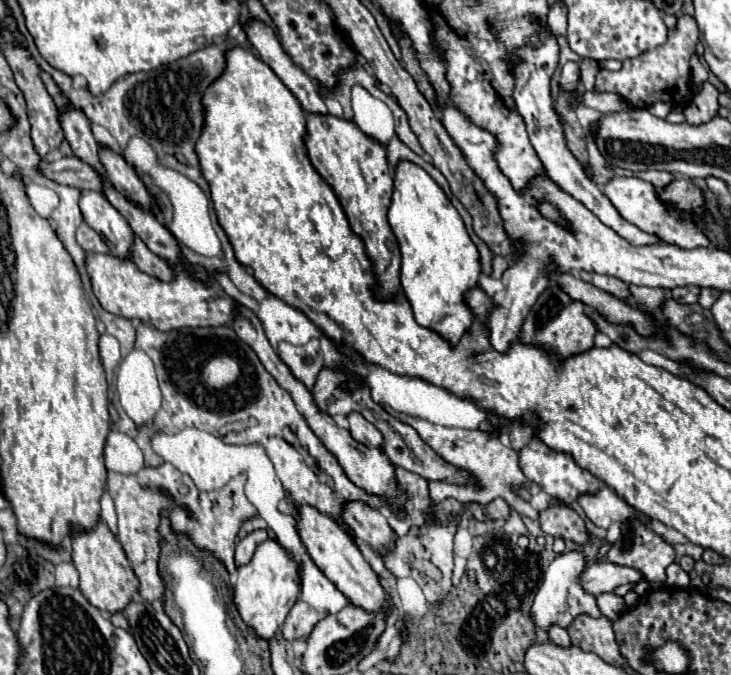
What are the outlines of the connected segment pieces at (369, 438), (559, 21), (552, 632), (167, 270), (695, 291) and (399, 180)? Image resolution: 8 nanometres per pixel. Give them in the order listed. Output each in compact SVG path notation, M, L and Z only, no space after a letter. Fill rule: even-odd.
M350 413L348 415L350 421L350 433L358 443L364 443L366 447L382 447L384 437L380 435L380 431L368 423L360 413Z
M554 3L550 7L550 11L548 11L546 21L548 21L548 25L552 27L552 31L556 35L566 35L566 13L568 11L566 11L566 7L562 3Z
M550 625L550 627L548 627L548 637L550 637L556 645L560 645L560 647L568 647L568 645L570 645L570 639L568 639L566 629L562 629L560 625Z
M134 235L134 243L130 247L132 253L132 261L140 267L140 271L148 273L148 275L156 275L158 279L172 279L172 267L166 259L154 255L138 235Z
M694 285L674 287L674 289L672 289L672 299L678 301L678 303L684 303L684 305L696 303L696 301L698 301L698 295L700 295L700 287L694 287Z
M398 161L394 169L394 193L388 223L400 247L400 285L422 327L430 327L456 343L472 323L464 307L464 291L478 285L480 255L470 241L464 221L438 183L418 165Z

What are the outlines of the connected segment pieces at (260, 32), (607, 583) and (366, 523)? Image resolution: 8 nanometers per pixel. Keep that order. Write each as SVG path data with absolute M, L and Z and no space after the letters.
M252 21L248 25L248 41L258 57L276 73L276 77L296 95L304 111L310 113L328 113L318 87L312 79L290 59L290 55L282 49L276 33L264 25L262 21Z
M600 561L600 563L590 565L584 571L584 575L580 577L580 583L588 593L600 595L600 593L606 593L606 591L614 591L620 585L636 583L642 577L644 575L634 567L616 565L612 561Z
M348 501L342 507L340 519L354 531L356 537L370 543L374 549L392 549L392 529L382 513L362 501Z

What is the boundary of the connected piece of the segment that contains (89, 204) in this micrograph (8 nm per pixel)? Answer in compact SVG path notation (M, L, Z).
M82 191L80 211L84 221L102 235L112 255L128 255L128 243L132 243L132 229L128 221L110 205L110 201L96 191Z

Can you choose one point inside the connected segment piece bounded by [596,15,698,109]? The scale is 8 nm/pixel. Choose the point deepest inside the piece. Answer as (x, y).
(662, 74)

